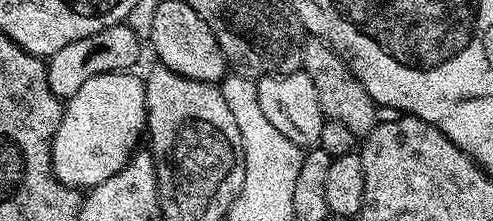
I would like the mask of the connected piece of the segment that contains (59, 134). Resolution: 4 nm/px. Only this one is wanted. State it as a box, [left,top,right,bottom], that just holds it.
[50,70,146,190]

